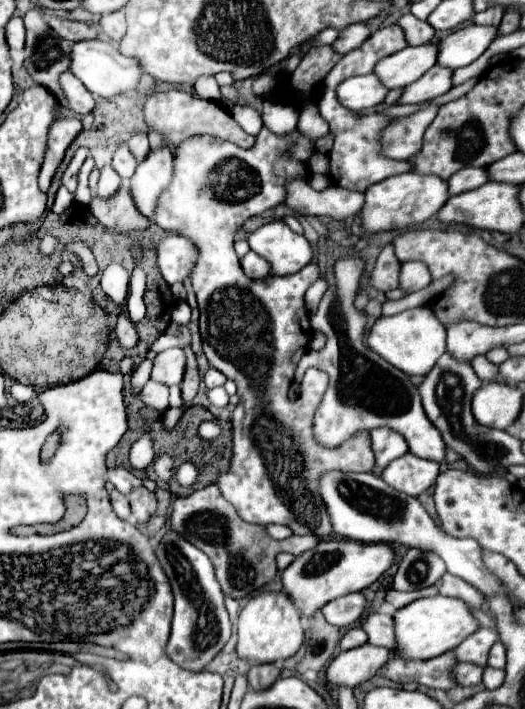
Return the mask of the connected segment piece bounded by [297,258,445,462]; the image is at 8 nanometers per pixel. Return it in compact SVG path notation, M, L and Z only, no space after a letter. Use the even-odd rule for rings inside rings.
M339 258L335 264L337 284L325 292L319 310L310 318L311 328L323 332L327 336L327 344L319 352L309 350L297 368L313 366L327 372L329 376L329 388L325 390L323 400L315 410L313 436L323 448L337 448L357 432L391 428L405 438L411 454L425 460L443 462L445 444L437 428L433 428L425 416L417 386L405 372L393 368L363 342L367 322L365 312L353 308L363 268L365 262L359 258Z

